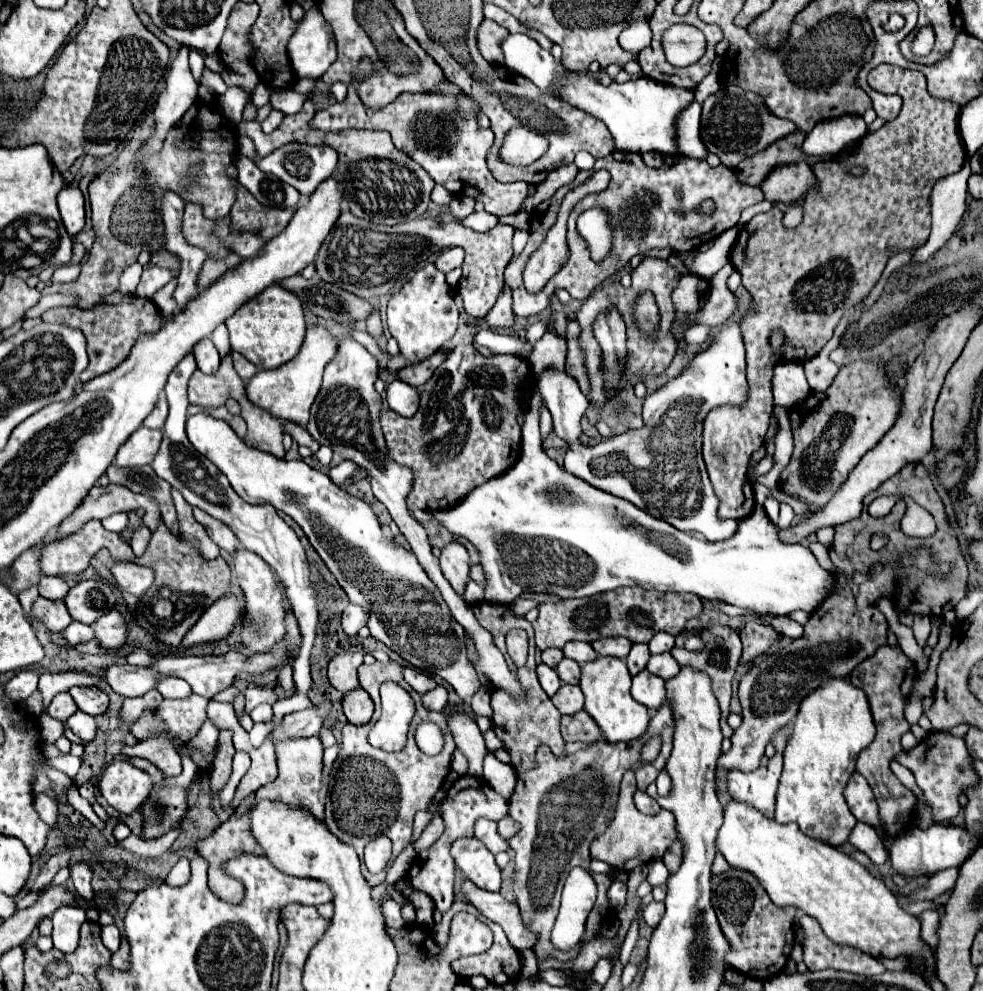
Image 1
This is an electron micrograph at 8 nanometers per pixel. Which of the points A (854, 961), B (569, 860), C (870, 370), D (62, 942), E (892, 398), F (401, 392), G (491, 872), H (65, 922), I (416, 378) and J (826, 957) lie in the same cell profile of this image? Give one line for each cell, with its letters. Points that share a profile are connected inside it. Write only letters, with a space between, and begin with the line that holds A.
A J
B
C E
D H
F
G
I

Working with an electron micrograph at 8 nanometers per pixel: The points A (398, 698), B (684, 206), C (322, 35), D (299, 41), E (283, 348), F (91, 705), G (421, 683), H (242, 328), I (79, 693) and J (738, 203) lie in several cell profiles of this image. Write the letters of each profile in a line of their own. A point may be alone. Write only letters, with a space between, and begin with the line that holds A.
A
B J
C D
E H
F I
G

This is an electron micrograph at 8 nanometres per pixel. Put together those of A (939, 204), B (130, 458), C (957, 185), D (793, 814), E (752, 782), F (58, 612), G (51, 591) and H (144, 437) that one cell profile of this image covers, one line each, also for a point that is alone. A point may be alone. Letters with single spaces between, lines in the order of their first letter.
A C
B H
D
E
F
G

